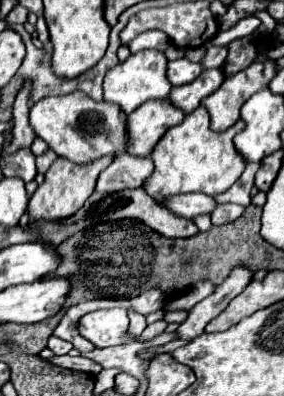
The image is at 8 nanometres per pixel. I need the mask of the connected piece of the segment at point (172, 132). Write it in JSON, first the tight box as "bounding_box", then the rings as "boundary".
{"bounding_box":[143,107,245,203],"boundary":[[[197,107],[193,113],[185,115],[183,123],[171,127],[155,145],[151,159],[155,163],[155,171],[143,183],[143,189],[149,197],[163,203],[179,193],[201,191],[211,197],[225,193],[243,173],[245,161],[235,151],[233,137],[243,129],[243,121],[237,121],[231,129],[223,133],[215,133],[209,129],[209,113],[205,107]]]}

